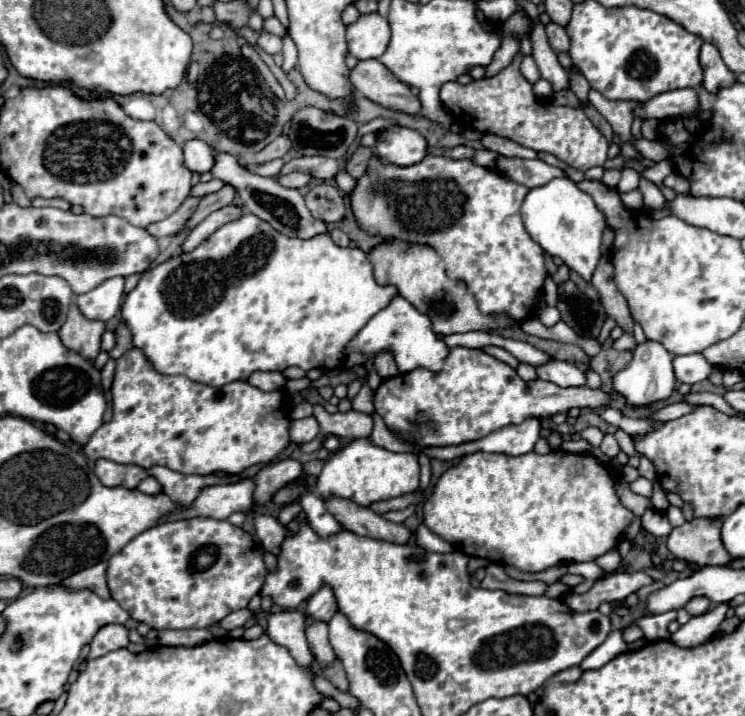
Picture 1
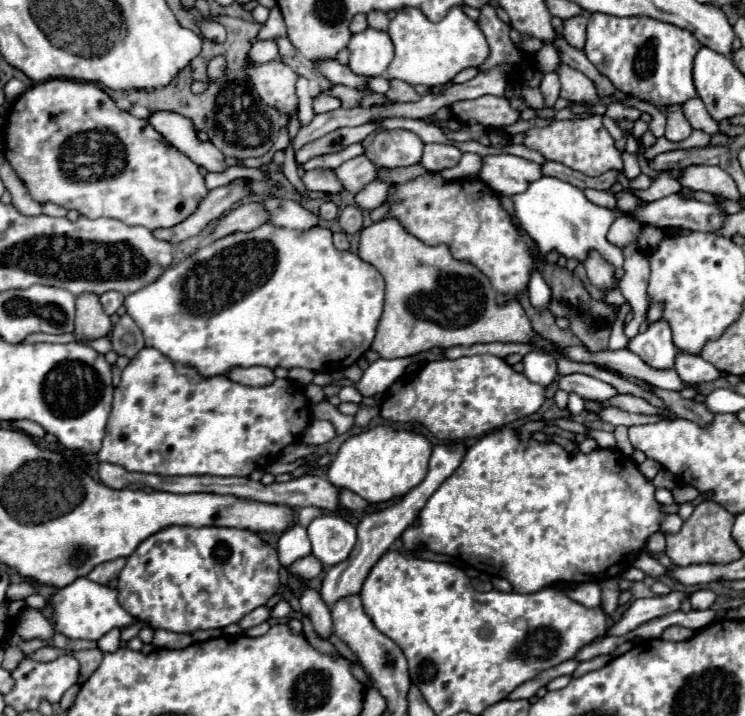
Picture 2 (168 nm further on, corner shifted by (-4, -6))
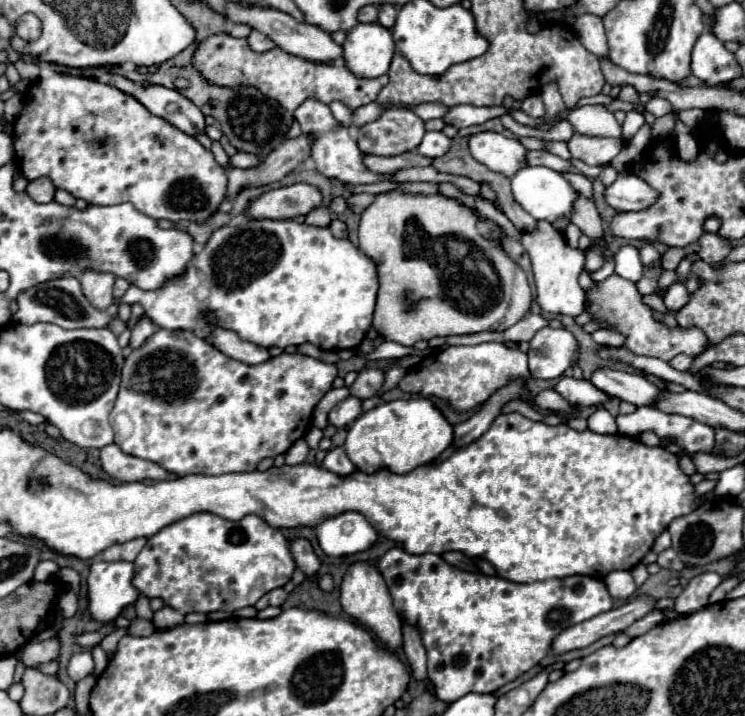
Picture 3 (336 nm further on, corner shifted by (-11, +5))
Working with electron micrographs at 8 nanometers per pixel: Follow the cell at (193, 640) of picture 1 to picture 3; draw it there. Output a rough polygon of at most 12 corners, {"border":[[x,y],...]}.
{"border":[[163,607],[153,613],[157,629],[169,629],[183,623],[177,609]]}

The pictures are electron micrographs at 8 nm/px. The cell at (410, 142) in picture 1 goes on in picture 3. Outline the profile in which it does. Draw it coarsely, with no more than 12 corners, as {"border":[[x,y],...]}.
{"border":[[389,107],[359,129],[365,155],[413,151],[425,135],[423,121]]}

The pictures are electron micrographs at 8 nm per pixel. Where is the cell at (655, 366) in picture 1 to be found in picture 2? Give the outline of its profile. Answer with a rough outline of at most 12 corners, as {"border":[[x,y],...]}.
{"border":[[654,322],[628,350],[652,368],[674,368],[670,326]]}

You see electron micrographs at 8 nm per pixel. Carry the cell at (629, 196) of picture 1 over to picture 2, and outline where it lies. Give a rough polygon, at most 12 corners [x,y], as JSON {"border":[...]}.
{"border":[[542,176],[512,196],[514,214],[542,254],[598,252],[622,276],[622,250],[606,240],[624,216]]}

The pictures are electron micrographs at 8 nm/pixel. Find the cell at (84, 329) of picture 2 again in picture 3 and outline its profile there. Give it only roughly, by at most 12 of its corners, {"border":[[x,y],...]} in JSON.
{"border":[[87,271],[85,297],[97,309],[113,303],[115,275]]}

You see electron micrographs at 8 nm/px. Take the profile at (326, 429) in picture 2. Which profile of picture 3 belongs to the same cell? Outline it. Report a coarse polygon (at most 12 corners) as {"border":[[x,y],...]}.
{"border":[[347,397],[329,413],[329,423],[347,427],[361,415],[361,399]]}

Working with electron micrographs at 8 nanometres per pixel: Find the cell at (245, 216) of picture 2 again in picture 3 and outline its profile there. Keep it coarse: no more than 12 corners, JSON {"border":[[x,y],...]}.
{"border":[[307,183],[251,201],[253,219],[297,219],[323,205]]}

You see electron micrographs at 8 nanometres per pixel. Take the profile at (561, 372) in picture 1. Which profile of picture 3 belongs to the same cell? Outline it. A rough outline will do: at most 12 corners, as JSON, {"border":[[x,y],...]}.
{"border":[[597,369],[591,383],[637,407],[663,393],[641,373]]}

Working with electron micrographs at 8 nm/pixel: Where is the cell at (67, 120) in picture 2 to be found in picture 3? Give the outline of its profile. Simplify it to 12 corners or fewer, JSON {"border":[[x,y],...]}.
{"border":[[37,79],[13,125],[29,181],[205,223],[227,171],[135,97]]}

